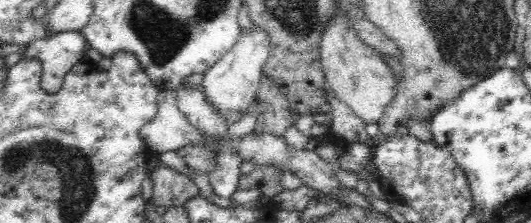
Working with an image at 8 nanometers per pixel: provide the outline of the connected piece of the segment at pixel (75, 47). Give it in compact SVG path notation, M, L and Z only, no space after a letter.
M82 31L55 33L48 38L36 39L28 45L29 49L23 57L34 57L42 61L41 86L46 93L60 91L66 72L70 72L74 64L93 56Z

